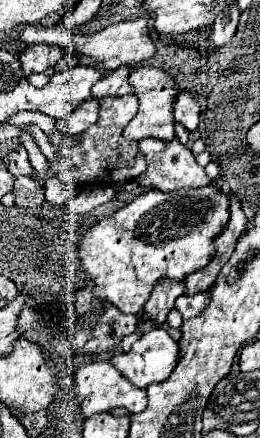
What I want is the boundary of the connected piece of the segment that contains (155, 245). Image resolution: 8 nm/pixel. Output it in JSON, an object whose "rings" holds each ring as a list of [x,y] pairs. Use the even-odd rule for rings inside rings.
{"rings":[[[207,185],[203,189],[181,189],[175,193],[159,193],[157,189],[151,189],[111,217],[101,219],[83,235],[79,249],[81,265],[91,275],[97,297],[111,301],[123,313],[139,313],[157,281],[183,281],[187,275],[195,273],[195,269],[203,269],[211,261],[211,257],[215,255],[213,241],[217,233],[227,227],[227,221],[229,197],[221,191],[221,187]]]}

